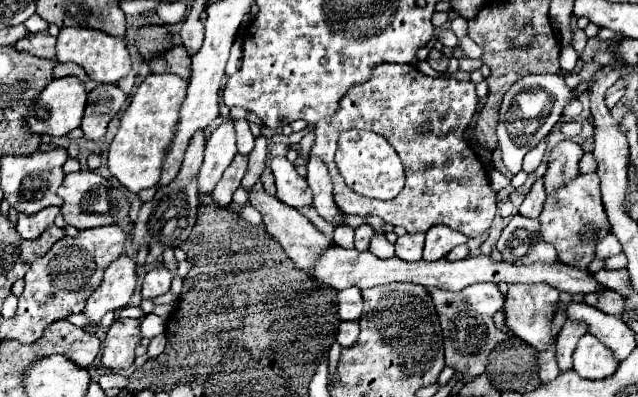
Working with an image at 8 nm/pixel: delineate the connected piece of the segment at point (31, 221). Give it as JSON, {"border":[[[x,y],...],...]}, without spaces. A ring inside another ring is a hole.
{"border":[[[51,206],[51,208],[43,208],[39,214],[17,214],[17,232],[21,234],[21,238],[27,238],[27,240],[35,240],[43,234],[43,230],[47,226],[53,224],[55,216],[59,214],[59,208],[57,206]]]}

